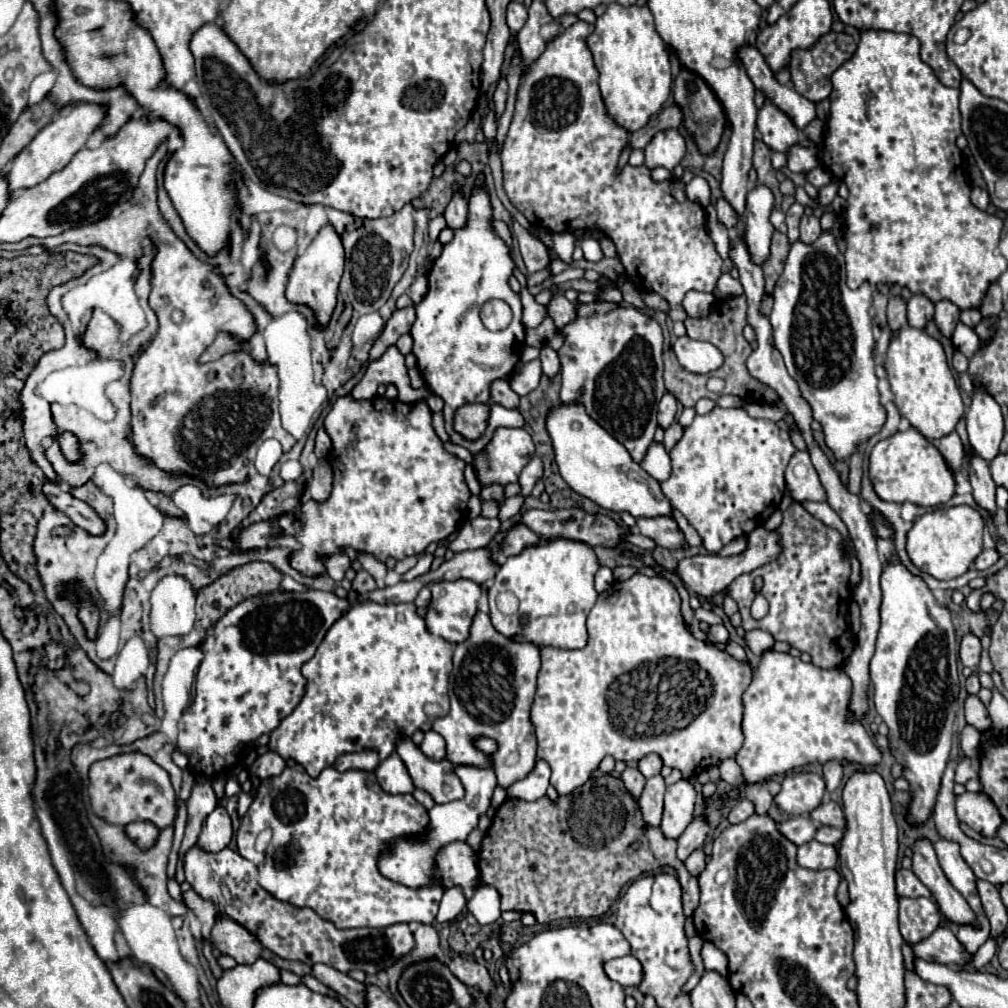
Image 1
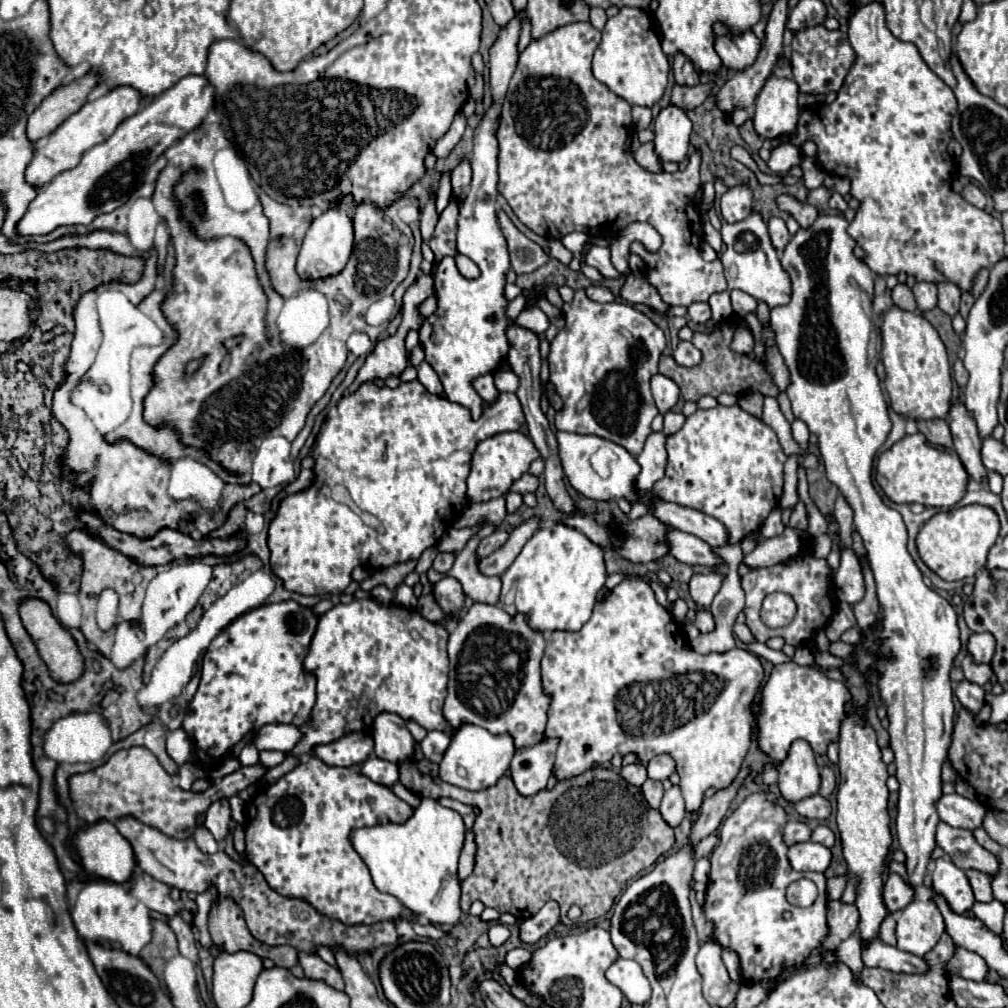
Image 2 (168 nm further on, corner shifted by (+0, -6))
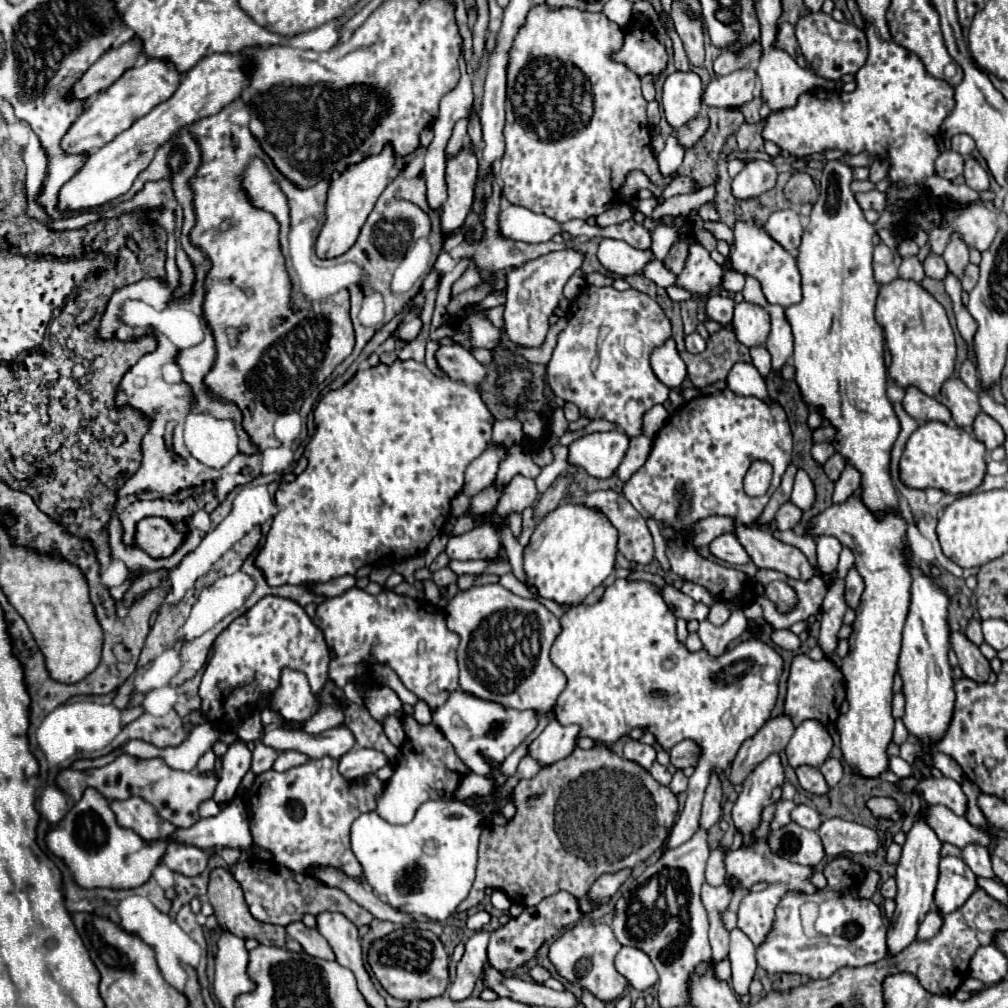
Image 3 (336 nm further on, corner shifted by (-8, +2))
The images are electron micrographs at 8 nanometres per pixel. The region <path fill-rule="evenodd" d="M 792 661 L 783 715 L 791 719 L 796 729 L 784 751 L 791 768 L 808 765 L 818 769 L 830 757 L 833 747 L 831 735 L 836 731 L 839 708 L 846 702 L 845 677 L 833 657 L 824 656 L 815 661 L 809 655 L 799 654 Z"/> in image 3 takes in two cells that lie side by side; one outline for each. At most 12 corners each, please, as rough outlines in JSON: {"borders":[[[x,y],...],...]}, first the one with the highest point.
{"borders":[[[799,654],[783,715],[794,727],[817,720],[833,735],[846,702],[833,657]],[[817,720],[797,726],[785,754],[791,768],[819,768],[832,736]]]}

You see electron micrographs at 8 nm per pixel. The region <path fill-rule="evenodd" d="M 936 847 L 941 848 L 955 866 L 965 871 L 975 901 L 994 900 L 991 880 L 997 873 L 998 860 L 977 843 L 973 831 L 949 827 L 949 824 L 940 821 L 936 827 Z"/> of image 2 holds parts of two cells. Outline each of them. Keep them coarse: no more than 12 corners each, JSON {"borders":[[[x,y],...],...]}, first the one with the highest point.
{"borders":[[[936,827],[936,847],[963,871],[991,877],[996,856],[977,843],[973,831]],[[981,870],[965,871],[975,901],[994,900],[992,877]]]}

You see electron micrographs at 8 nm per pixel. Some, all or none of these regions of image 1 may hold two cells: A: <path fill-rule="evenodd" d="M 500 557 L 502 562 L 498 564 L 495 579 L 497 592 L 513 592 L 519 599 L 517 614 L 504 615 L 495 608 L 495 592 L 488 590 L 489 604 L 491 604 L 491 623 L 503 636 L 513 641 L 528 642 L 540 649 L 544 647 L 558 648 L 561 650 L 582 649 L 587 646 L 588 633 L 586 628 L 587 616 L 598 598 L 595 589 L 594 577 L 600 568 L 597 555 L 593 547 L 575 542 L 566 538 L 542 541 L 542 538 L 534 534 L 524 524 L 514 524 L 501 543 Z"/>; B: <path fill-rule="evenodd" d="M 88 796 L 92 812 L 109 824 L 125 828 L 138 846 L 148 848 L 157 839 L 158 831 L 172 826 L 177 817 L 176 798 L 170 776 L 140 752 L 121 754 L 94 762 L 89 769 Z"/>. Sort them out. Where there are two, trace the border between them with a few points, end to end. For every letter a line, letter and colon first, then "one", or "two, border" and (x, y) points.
A: two, border (542, 543), (536, 546), (529, 546), (517, 555), (510, 555), (502, 560)
B: two, border (123, 826), (131, 821), (150, 821), (159, 829)

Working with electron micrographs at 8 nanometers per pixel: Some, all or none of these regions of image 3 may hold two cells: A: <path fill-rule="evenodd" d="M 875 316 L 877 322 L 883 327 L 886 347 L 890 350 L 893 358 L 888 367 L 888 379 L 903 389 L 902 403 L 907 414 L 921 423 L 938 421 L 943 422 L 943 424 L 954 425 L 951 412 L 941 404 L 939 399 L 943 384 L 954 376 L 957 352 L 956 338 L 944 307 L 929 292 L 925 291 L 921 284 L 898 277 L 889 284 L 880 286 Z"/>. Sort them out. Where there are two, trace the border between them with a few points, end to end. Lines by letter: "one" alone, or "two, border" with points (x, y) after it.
A: two, border (903, 390), (913, 386), (932, 397), (938, 398)

